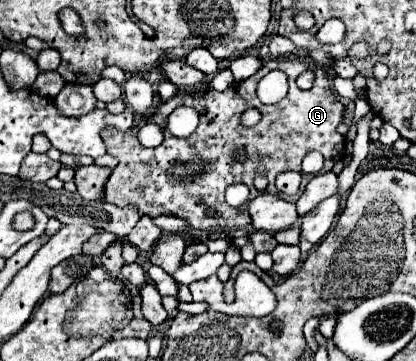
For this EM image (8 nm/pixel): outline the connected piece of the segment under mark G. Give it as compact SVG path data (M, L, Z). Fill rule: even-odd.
M311 58L309 60L269 60L255 76L231 84L227 90L217 92L213 86L205 84L199 88L203 92L201 98L195 98L189 90L179 90L179 94L159 106L159 112L151 116L149 122L155 122L163 128L165 140L157 148L145 148L137 140L137 128L129 128L129 132L121 132L115 128L105 128L101 132L103 142L107 144L107 152L119 158L117 168L113 168L111 178L105 186L105 202L117 204L117 206L137 206L147 216L177 216L187 222L189 228L217 232L217 230L235 230L249 226L249 212L247 204L243 208L231 208L225 202L225 188L233 182L243 182L249 186L249 200L255 198L259 192L253 186L253 178L257 174L263 174L269 178L267 192L285 198L287 194L279 192L275 188L277 174L285 170L297 170L301 172L301 160L307 152L319 150L325 158L325 164L321 172L329 172L337 160L345 156L345 136L337 132L337 126L343 122L345 106L337 100L333 92L333 82L329 72L323 66L317 66ZM273 68L279 68L289 78L289 94L277 102L277 104L263 104L255 90L257 82L271 72ZM305 70L313 70L317 74L315 84L311 90L301 90L297 86L297 76ZM179 106L191 106L199 114L199 126L189 138L175 138L167 130L167 116L179 108ZM249 108L255 108L261 112L261 120L257 126L245 128L239 120L241 114ZM235 150L245 150L245 160L237 162L233 158ZM175 162L207 162L207 172L185 180L177 180L175 176L167 174L167 170ZM207 210L215 210L215 216L207 216Z

